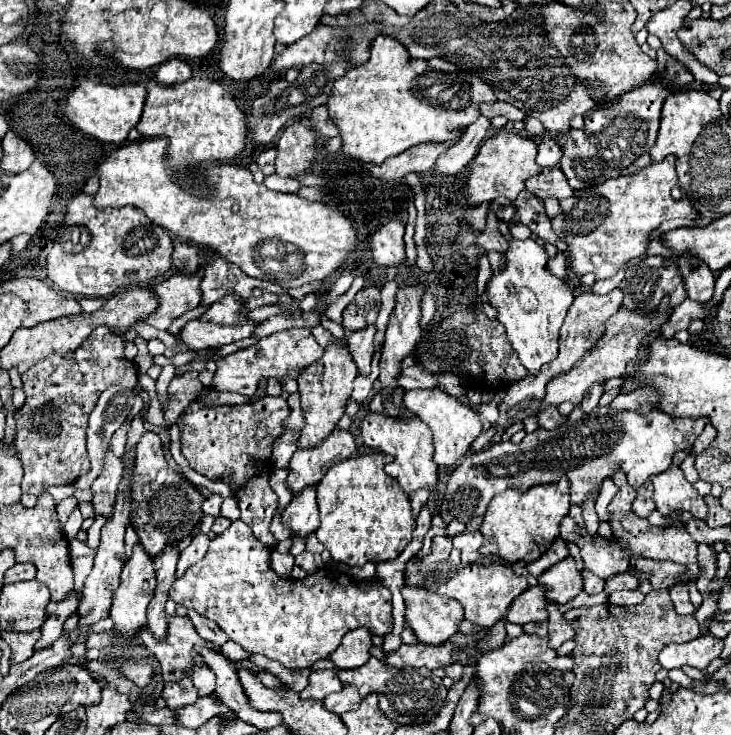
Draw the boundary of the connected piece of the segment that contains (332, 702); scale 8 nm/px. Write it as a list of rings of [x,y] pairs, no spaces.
[[[343,686],[341,692],[337,694],[329,694],[325,700],[323,700],[325,708],[335,712],[335,714],[343,714],[343,712],[351,712],[351,710],[357,710],[359,704],[361,704],[361,696],[357,692],[355,686]]]

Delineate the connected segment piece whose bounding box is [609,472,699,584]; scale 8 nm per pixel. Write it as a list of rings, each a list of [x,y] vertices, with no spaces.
[[[617,472],[615,474],[615,486],[619,488],[619,492],[615,494],[613,502],[609,504],[609,514],[611,514],[611,528],[613,528],[613,536],[621,538],[625,548],[629,550],[629,558],[631,556],[637,556],[637,558],[649,558],[649,560],[657,560],[657,562],[663,562],[663,560],[671,560],[675,564],[685,564],[687,572],[683,576],[679,576],[679,584],[683,582],[691,582],[697,578],[697,572],[699,572],[699,564],[697,564],[697,542],[689,536],[689,532],[685,530],[683,524],[675,524],[671,528],[655,528],[651,526],[645,518],[639,518],[635,516],[629,506],[635,498],[635,490],[627,484],[627,478],[623,472]]]

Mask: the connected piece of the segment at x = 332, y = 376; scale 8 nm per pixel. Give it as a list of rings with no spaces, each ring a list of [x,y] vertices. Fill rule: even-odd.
[[[339,340],[339,344],[331,344],[323,358],[309,366],[301,376],[299,376],[299,396],[301,396],[301,408],[303,408],[303,416],[305,416],[305,426],[299,432],[299,440],[297,440],[297,448],[311,448],[311,446],[319,446],[329,432],[333,432],[337,420],[345,414],[347,408],[347,400],[353,392],[353,380],[357,376],[357,368],[353,364],[353,360],[349,358],[349,350],[347,350],[347,342]]]

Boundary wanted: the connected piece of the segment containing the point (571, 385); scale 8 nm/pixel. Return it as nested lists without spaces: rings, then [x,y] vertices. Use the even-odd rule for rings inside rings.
[[[665,298],[661,302],[659,314],[653,318],[645,318],[645,316],[639,316],[629,310],[619,310],[617,314],[613,314],[613,318],[609,318],[605,322],[603,336],[587,350],[587,354],[571,370],[549,380],[545,398],[541,400],[541,410],[545,410],[547,406],[559,406],[561,402],[567,402],[567,400],[577,406],[577,404],[581,404],[581,400],[591,384],[601,382],[601,380],[609,380],[615,376],[623,376],[625,364],[635,358],[635,350],[639,348],[641,338],[645,338],[651,330],[657,330],[663,322],[667,322],[667,314],[669,314],[669,298]]]

